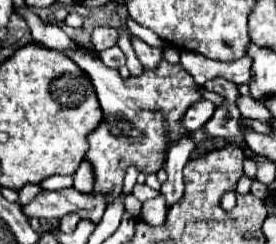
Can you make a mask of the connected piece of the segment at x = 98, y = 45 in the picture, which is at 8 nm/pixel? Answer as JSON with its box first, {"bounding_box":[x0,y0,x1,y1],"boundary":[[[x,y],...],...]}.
{"bounding_box":[92,27,118,53],"boundary":[[[96,27],[92,31],[92,45],[98,53],[104,51],[104,49],[114,47],[116,41],[118,41],[118,31],[112,29],[112,27]]]}

